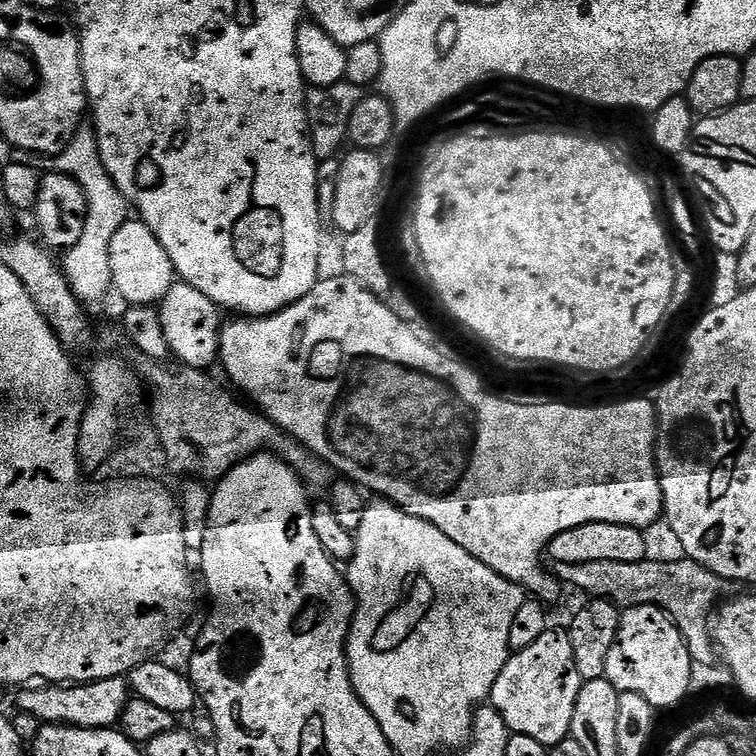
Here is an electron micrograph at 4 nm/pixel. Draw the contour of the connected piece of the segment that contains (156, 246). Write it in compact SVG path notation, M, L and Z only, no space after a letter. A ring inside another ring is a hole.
M129 218L127 222L110 238L110 274L112 275L112 288L125 301L125 305L150 304L159 305L160 299L170 290L170 286L177 283L178 277L174 266L170 262L170 254L162 250L162 242L154 238L144 221L139 218Z

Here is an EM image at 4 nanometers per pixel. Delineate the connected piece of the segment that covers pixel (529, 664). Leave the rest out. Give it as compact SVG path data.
M549 630L542 634L542 638L538 638L538 642L530 642L530 646L513 651L509 655L506 666L498 674L492 687L490 704L502 714L509 733L534 738L534 742L551 746L569 739L574 718L574 702L578 702L581 683L578 670L574 666L574 650L570 646L567 631Z

